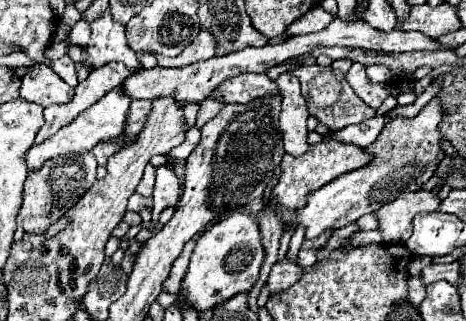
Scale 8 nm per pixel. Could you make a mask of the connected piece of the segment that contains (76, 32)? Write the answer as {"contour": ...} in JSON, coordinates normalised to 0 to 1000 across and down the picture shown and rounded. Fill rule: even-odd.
{"contour":[[[180,62],[167,65],[152,90],[152,128],[157,137],[187,143],[195,112],[193,75]]]}

